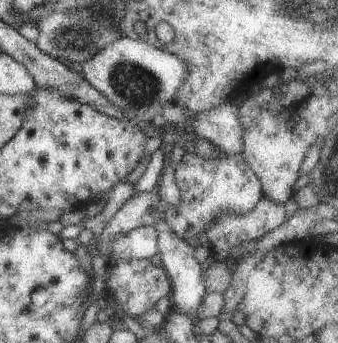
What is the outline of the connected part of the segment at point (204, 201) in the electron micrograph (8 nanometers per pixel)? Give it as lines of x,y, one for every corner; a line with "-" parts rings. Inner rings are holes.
185,152
180,162
175,163
175,181
181,190
181,203
171,206
163,219
164,223
176,233
178,238
183,238
187,233
195,234
206,230
213,220
222,218
226,213
242,214
253,209
262,198
262,183
258,175
253,171
252,166
243,154
221,153
217,157
206,158
202,155

